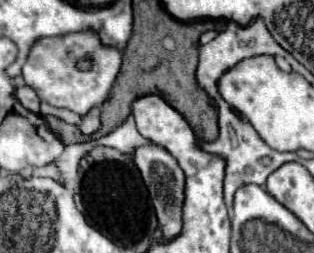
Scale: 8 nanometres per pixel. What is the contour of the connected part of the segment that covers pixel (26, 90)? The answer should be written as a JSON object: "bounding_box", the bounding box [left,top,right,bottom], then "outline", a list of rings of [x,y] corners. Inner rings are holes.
{"bounding_box":[16,87,40,113],"outline":[[[20,87],[20,89],[16,89],[16,97],[18,97],[18,101],[26,109],[30,109],[32,113],[38,113],[40,101],[38,101],[38,95],[36,95],[36,91],[32,87]]]}

